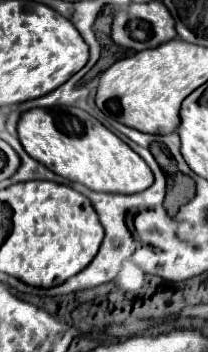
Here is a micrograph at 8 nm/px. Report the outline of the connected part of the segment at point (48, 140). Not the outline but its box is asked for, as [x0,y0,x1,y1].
[17,107,153,193]

